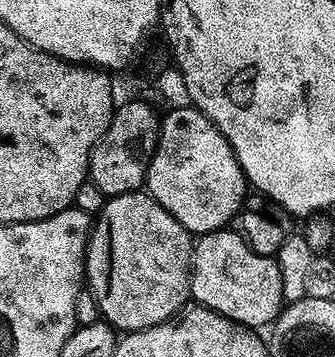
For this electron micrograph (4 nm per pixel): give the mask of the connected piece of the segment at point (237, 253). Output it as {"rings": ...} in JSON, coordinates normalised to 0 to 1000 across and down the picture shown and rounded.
{"rings":[[[681,636],[600,653],[582,667],[567,832],[582,852],[612,854],[690,899],[743,916],[809,913],[854,852],[827,723],[770,714],[713,653]]]}

